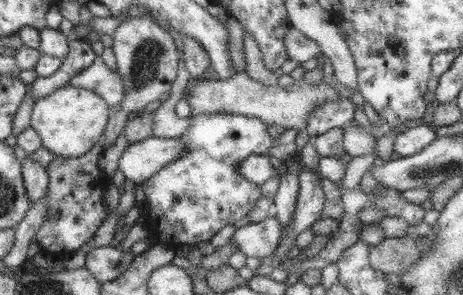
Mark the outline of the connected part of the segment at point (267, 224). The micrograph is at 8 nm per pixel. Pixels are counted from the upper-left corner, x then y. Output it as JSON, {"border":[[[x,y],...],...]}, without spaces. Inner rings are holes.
{"border":[[[271,213],[260,222],[236,228],[229,242],[247,257],[264,258],[272,255],[280,242],[281,228],[278,218]]]}

